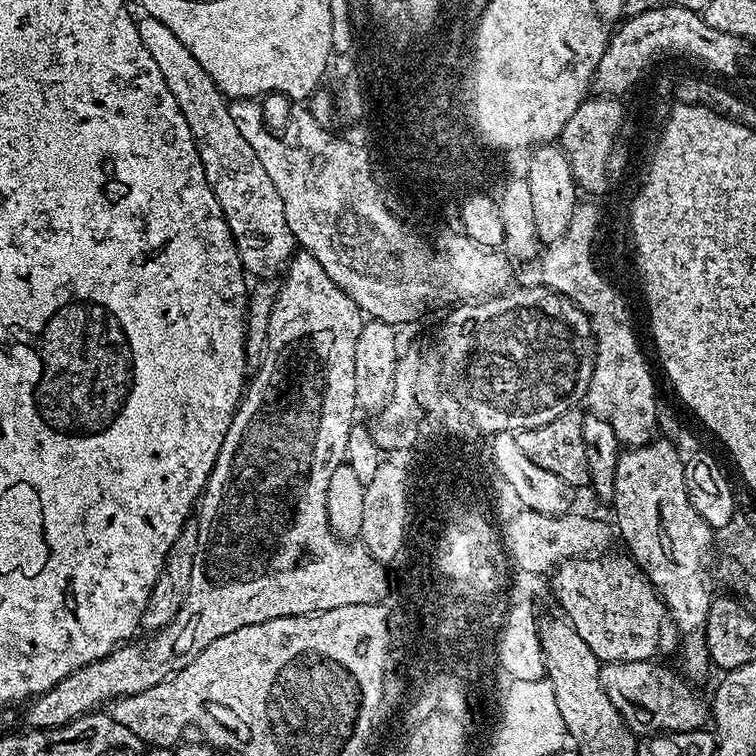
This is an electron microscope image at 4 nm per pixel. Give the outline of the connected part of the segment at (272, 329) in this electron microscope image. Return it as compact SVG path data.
M303 250L297 251L286 265L283 273L283 282L279 285L276 294L276 305L270 316L268 327L268 349L264 352L264 359L259 361L256 377L247 381L244 395L240 397L240 405L236 407L234 418L230 422L230 430L226 430L226 438L218 450L218 458L212 467L210 478L204 487L204 494L198 501L198 515L194 523L198 530L198 554L194 554L194 571L190 573L190 590L186 594L186 602L182 602L182 610L178 610L178 618L170 622L160 632L151 633L148 640L133 639L115 648L110 654L106 654L101 660L90 662L79 668L74 674L62 678L62 682L35 697L27 705L28 713L24 718L29 729L34 728L60 728L79 716L86 716L97 711L99 706L107 705L110 700L118 700L121 696L130 694L142 694L142 690L150 690L150 686L158 686L158 682L168 680L175 672L180 672L210 642L223 638L225 634L234 634L234 630L242 630L242 626L254 626L262 622L270 622L270 618L286 618L287 616L308 616L311 612L325 612L334 610L334 606L344 606L344 542L341 542L336 533L328 524L326 492L329 489L330 478L333 477L334 468L345 463L344 451L348 435L354 423L352 415L358 412L354 386L354 348L357 345L359 332L362 330L365 317L359 303L351 300L349 293L339 288L333 279L326 274L326 270L318 264L318 259L312 257Z

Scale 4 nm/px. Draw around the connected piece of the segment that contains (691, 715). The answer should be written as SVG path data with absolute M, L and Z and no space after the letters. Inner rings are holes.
M650 659L604 664L602 672L616 672L616 684L614 680L604 682L606 698L614 702L614 710L622 714L622 718L637 737L647 738L661 732L701 731L710 720L709 701L705 697L703 700L696 693L699 691L677 671L656 663L655 659ZM614 686L616 690L610 690Z

